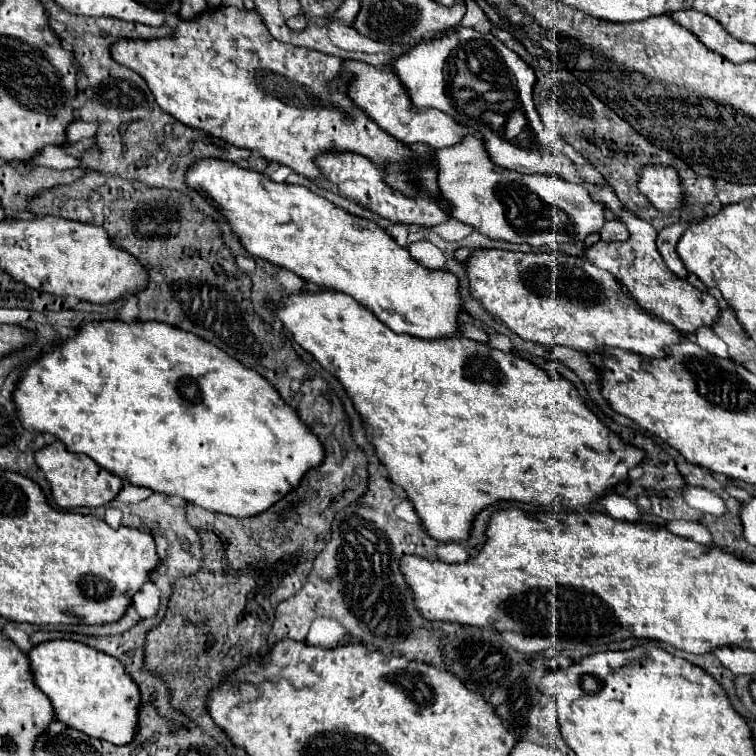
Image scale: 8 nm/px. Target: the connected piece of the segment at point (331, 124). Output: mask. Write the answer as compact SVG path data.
M221 6L217 10L203 12L193 20L179 20L177 28L173 28L167 38L119 38L109 52L117 64L131 68L147 82L163 112L171 114L185 126L203 130L209 136L231 142L233 146L255 150L265 160L285 164L309 180L319 178L313 156L323 150L363 152L363 156L371 156L375 164L399 162L399 166L407 166L411 158L411 152L407 152L403 142L387 136L387 132L383 132L373 120L367 120L359 108L349 104L347 96L339 96L339 92L331 92L331 96L327 96L327 92L323 92L323 84L339 72L339 64L343 62L341 58L275 40L255 10Z

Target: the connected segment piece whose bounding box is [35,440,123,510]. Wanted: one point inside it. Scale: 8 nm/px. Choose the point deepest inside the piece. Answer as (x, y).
(76, 480)

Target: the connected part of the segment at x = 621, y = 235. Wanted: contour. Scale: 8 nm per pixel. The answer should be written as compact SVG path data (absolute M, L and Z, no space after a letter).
M619 220L613 222L605 222L605 226L601 228L601 240L603 242L615 242L615 240L627 240L627 228L625 224L619 224Z

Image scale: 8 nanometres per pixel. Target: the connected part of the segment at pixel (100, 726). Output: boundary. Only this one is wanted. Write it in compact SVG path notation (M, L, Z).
M49 640L33 646L29 652L35 686L51 700L55 718L91 738L111 744L133 740L137 726L139 690L125 674L119 660L73 640Z

